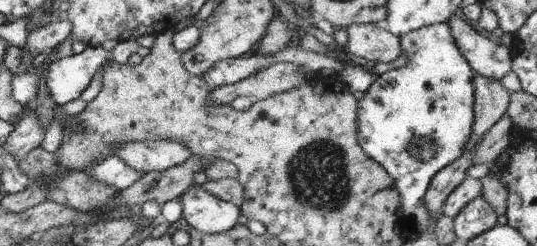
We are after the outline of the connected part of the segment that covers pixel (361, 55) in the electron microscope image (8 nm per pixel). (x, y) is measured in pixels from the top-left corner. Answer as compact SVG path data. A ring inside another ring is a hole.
M352 24L345 29L345 53L358 62L368 66L376 61L388 63L401 54L400 37L389 33L383 24Z

